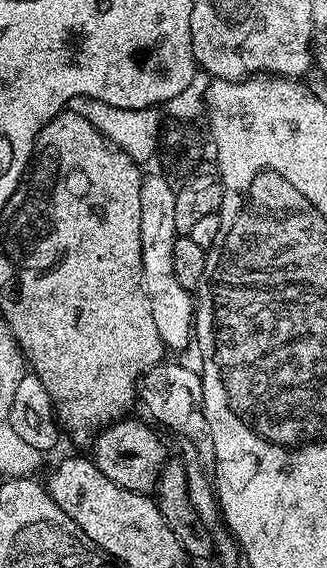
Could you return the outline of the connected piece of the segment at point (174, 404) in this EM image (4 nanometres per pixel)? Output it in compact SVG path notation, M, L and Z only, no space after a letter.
M162 360L160 365L148 370L139 382L139 401L149 408L149 413L158 421L158 426L163 425L167 429L186 437L193 444L197 452L196 460L202 466L212 466L213 444L207 427L207 419L203 411L203 383L201 373L193 370L189 365L178 364L176 360Z

